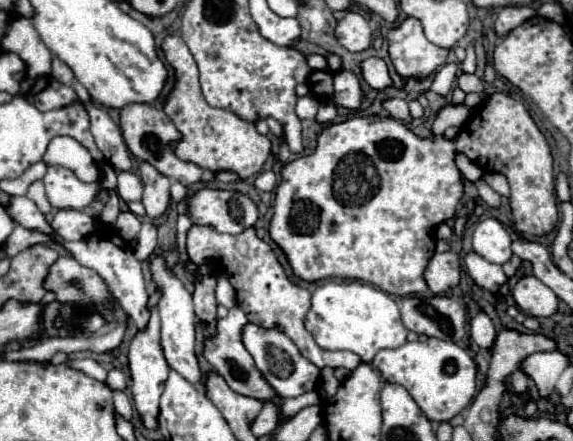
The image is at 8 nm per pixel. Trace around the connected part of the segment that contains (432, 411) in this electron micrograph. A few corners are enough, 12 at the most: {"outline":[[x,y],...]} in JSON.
{"outline":[[438,338],[372,364],[424,416],[448,422],[476,396],[476,362]]}

